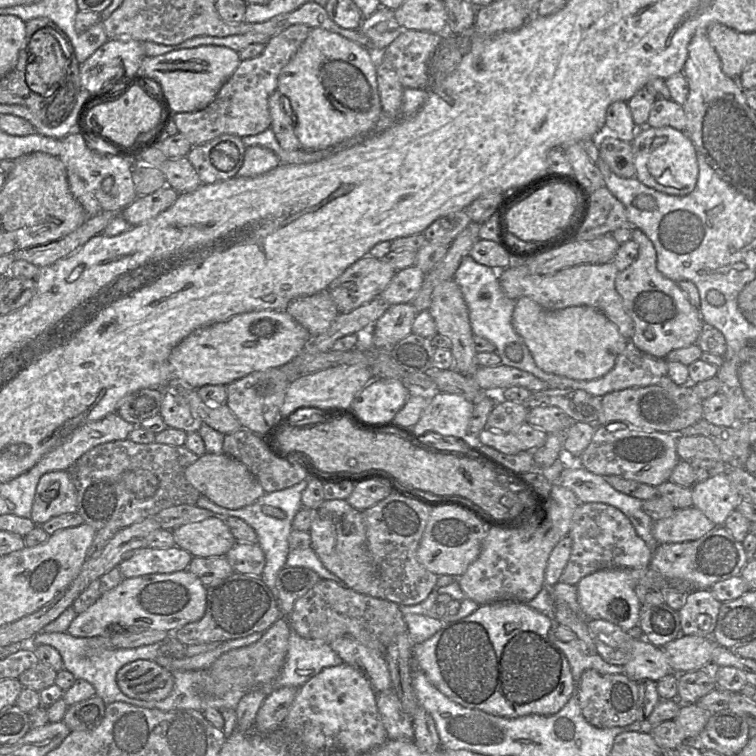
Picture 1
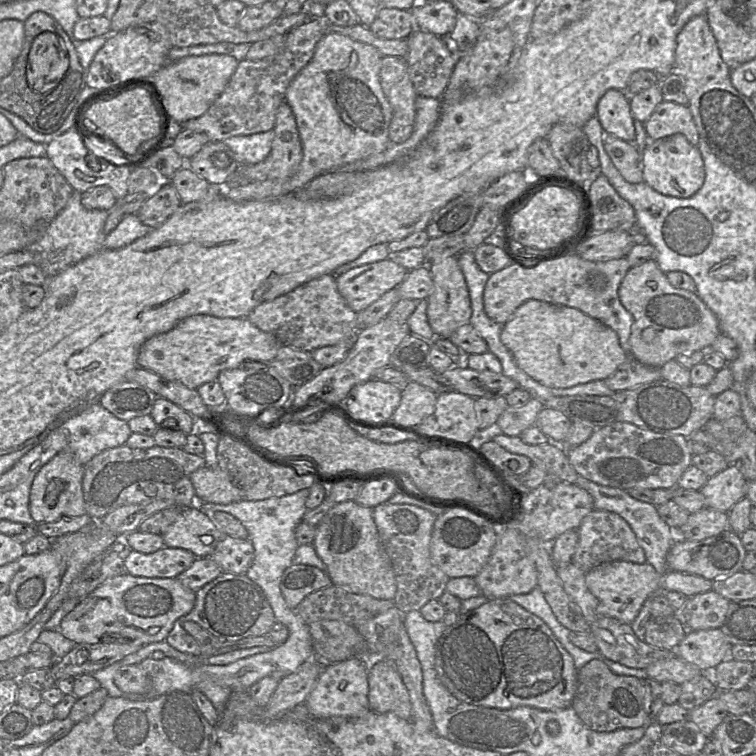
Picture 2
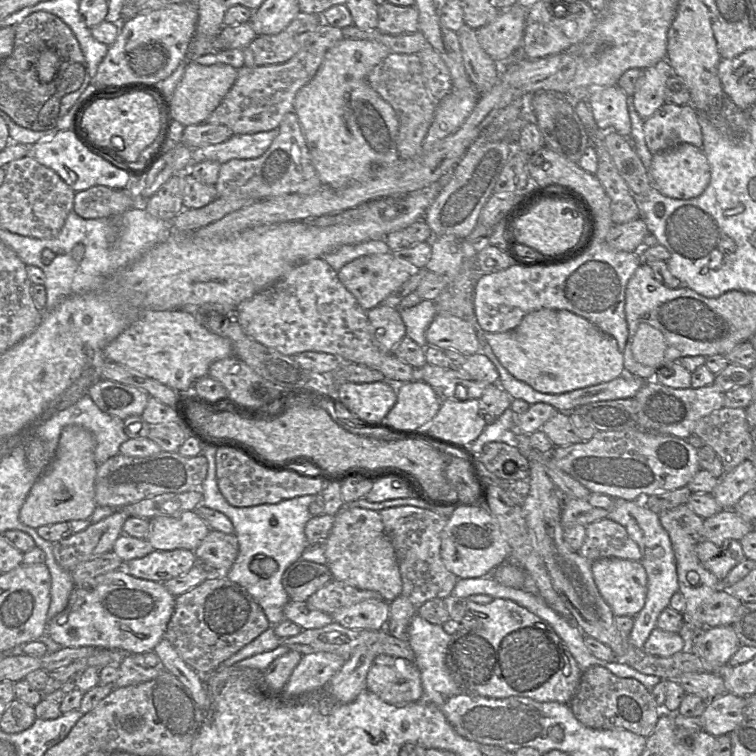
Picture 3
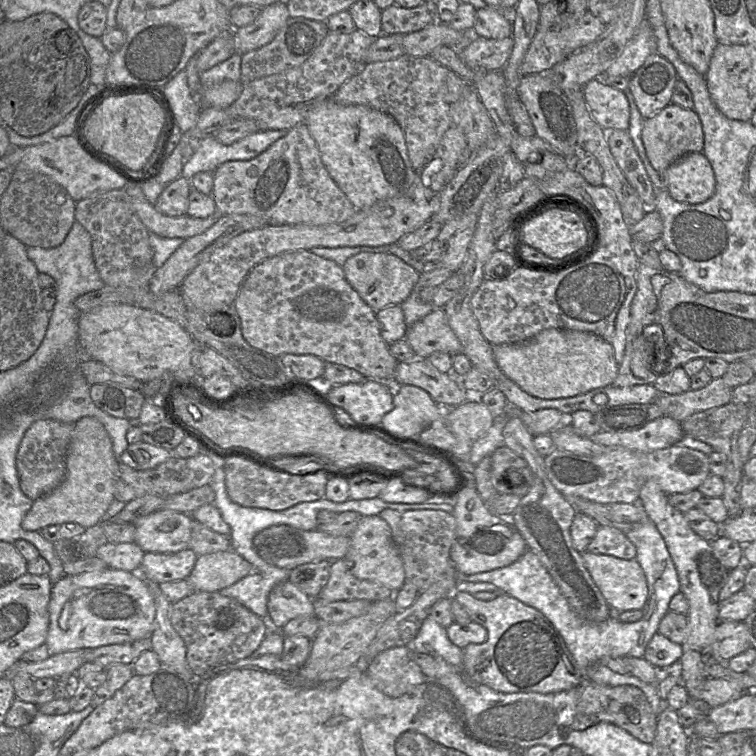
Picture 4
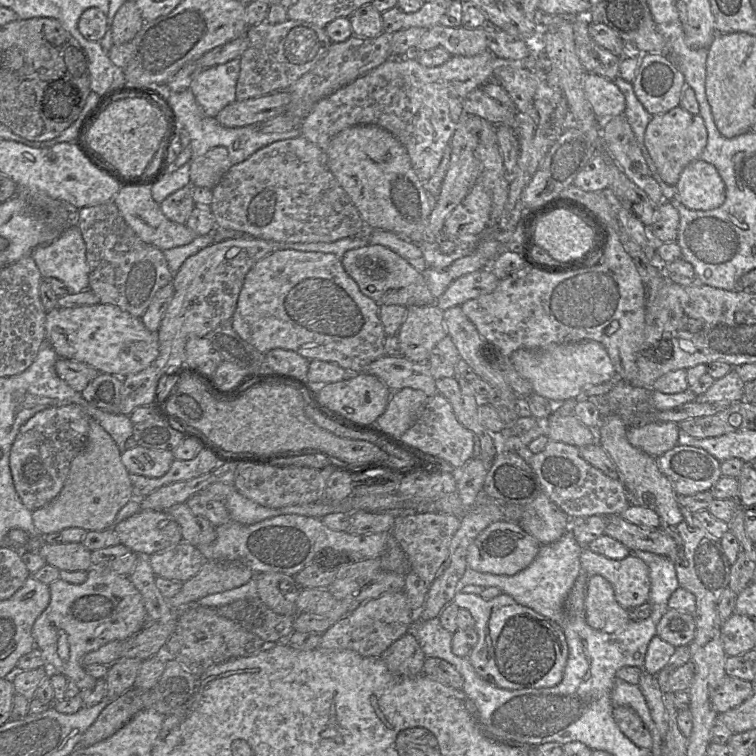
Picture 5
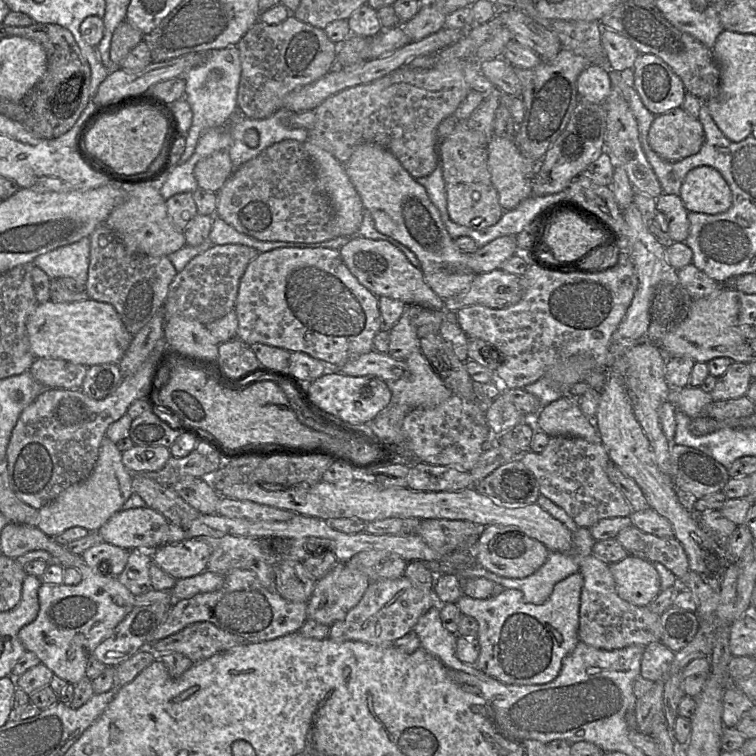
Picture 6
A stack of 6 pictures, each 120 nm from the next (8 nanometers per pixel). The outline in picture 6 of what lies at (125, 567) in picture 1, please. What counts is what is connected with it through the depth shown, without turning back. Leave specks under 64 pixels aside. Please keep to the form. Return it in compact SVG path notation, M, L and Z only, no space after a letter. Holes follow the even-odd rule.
M185 539L164 544L152 552L151 561L176 580L203 573L211 556L211 547L200 539Z

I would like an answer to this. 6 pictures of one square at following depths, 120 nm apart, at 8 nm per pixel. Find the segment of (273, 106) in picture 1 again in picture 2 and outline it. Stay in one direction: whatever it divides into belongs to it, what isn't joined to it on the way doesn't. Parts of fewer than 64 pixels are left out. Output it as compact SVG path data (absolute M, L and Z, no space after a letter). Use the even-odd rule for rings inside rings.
M286 101L277 110L273 130L275 136L266 159L253 165L239 165L228 185L285 179L297 173L303 149L295 116Z

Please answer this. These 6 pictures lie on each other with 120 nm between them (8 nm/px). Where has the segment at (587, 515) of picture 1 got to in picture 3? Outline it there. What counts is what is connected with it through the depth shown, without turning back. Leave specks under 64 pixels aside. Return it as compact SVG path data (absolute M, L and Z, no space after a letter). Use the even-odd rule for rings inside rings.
M604 518L586 527L586 537L580 554L590 562L602 558L641 560L638 544L617 522Z

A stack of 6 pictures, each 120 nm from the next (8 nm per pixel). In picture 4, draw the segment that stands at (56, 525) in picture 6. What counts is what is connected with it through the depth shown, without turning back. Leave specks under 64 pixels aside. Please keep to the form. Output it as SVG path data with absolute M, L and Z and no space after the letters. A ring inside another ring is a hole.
M90 416L77 420L66 454L64 480L53 491L33 501L22 520L22 528L26 531L40 531L50 525L77 523L86 529L98 524L115 500L114 487L119 463L103 424Z

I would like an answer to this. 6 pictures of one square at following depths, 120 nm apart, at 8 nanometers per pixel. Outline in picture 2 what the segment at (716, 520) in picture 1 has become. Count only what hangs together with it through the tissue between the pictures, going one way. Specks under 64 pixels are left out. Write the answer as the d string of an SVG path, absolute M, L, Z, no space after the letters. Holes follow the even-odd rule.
M735 464L708 479L699 490L705 498L705 505L728 513L742 498L746 497L747 480Z

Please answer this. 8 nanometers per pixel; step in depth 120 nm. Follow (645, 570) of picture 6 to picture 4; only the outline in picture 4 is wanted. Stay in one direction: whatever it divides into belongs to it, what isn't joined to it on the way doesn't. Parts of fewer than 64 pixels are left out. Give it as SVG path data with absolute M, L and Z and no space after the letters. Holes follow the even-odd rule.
M588 551L582 553L582 558L592 579L612 609L612 613L645 608L648 599L647 581L643 569L636 559L625 560Z

